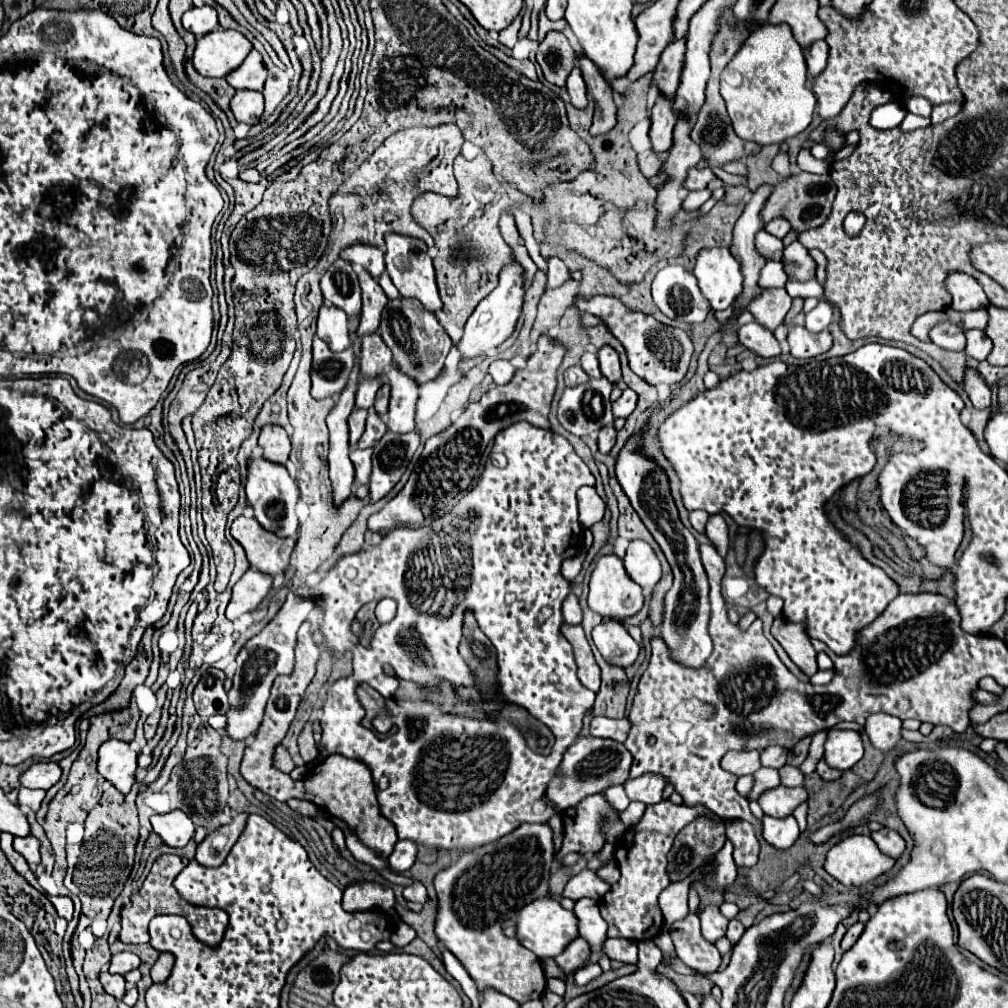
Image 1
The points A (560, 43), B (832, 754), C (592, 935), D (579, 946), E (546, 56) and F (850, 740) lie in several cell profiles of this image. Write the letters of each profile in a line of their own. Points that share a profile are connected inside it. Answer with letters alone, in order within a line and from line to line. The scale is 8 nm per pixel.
A E
B F
C
D

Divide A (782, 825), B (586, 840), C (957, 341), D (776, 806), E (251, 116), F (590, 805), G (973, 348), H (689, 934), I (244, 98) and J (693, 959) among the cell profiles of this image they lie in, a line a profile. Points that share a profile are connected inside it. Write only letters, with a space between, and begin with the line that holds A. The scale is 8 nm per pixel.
A
B F
C
D
E I
G
H J

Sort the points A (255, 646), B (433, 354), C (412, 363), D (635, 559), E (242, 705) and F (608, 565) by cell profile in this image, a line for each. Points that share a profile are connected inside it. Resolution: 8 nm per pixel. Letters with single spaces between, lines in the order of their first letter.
A E
B C
D
F

